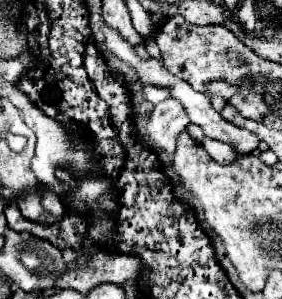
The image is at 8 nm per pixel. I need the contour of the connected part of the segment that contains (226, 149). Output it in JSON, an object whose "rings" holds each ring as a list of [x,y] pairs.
{"rings":[[[203,139],[201,141],[201,145],[209,151],[209,155],[217,161],[217,163],[221,163],[221,165],[229,165],[229,161],[233,161],[233,159],[241,159],[241,157],[247,157],[247,153],[239,153],[239,151],[235,151],[229,143],[221,143],[221,141],[213,141],[213,139]]]}

